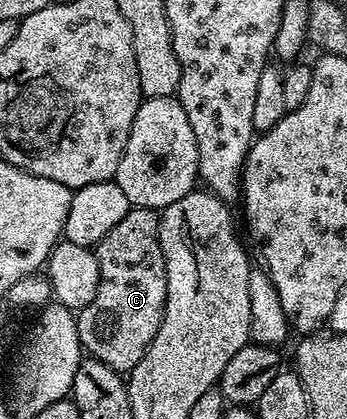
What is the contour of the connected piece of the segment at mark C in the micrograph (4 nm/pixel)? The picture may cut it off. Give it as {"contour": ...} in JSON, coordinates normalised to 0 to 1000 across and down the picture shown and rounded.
{"contour":[[[406,492],[375,496],[317,554],[280,587],[277,618],[288,642],[282,699],[271,716],[248,726],[219,749],[231,823],[262,852],[280,854],[337,888],[375,888],[421,850],[421,831],[432,831],[432,811],[455,792],[473,752],[478,726],[478,630],[461,589],[461,511],[444,501],[424,501]]]}

